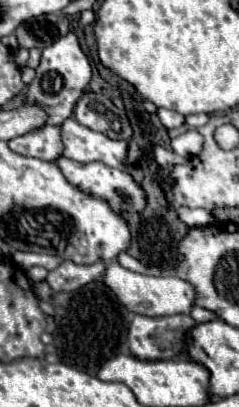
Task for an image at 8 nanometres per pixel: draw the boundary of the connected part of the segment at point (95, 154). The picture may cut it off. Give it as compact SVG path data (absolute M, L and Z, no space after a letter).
M73 117L61 125L61 139L65 143L63 157L81 163L99 161L107 167L123 167L127 157L127 141L113 141L77 123Z

